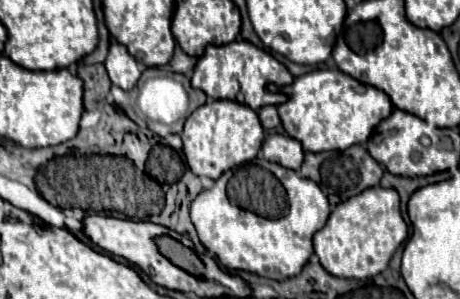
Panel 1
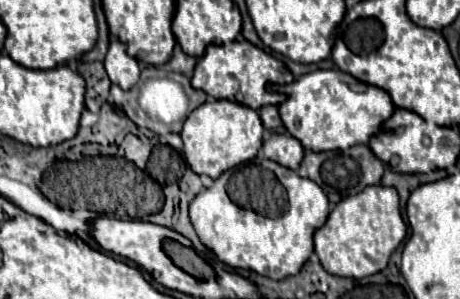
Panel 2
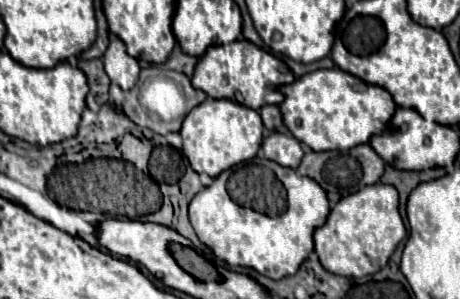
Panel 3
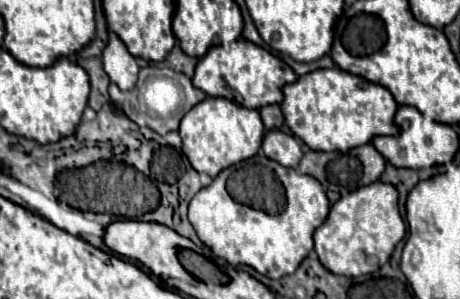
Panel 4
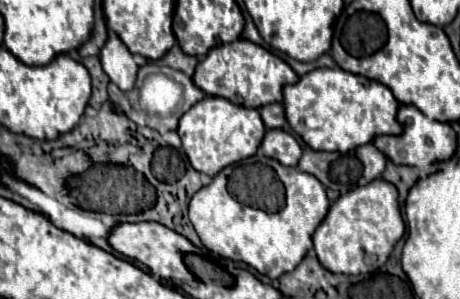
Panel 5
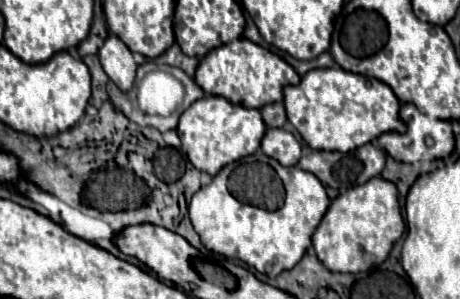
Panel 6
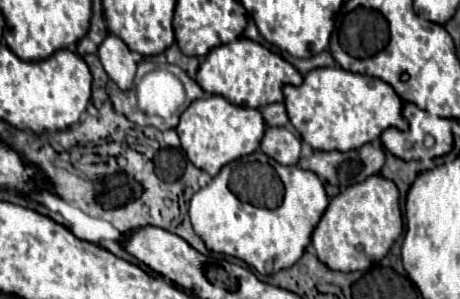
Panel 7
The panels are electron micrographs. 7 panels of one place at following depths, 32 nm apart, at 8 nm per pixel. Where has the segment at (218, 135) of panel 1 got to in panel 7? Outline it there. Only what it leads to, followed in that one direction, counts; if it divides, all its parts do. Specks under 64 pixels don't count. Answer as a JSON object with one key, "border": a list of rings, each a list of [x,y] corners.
{"border":[[[208,96],[194,100],[180,116],[180,124],[176,126],[176,132],[182,142],[182,150],[186,152],[188,160],[208,172],[210,176],[216,176],[222,166],[228,162],[252,154],[264,136],[266,124],[260,114],[260,110],[242,108],[232,102],[228,102],[222,96]]]}

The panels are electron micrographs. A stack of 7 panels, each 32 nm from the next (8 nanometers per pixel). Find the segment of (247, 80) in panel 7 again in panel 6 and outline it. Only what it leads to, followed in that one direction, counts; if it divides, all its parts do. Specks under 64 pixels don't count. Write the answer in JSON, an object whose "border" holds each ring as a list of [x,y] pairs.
{"border":[[[238,38],[230,44],[222,44],[214,48],[200,60],[194,82],[206,94],[222,96],[232,104],[240,104],[244,108],[262,108],[272,102],[282,102],[282,88],[286,84],[298,84],[300,76],[294,72],[290,64],[286,64],[274,52],[246,38]]]}

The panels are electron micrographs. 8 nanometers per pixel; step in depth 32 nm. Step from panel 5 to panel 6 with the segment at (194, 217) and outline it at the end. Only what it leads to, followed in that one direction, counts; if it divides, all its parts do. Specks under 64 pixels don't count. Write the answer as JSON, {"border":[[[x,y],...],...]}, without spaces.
{"border":[[[272,158],[266,162],[276,170],[280,178],[284,178],[286,200],[284,206],[276,212],[268,212],[262,208],[254,208],[238,202],[228,192],[228,181],[234,164],[225,166],[208,186],[202,186],[190,200],[188,212],[194,230],[198,232],[202,244],[220,256],[242,260],[248,266],[256,268],[260,274],[276,278],[284,270],[292,270],[304,252],[312,246],[312,234],[320,220],[324,218],[330,200],[326,196],[324,186],[310,172],[300,170],[298,166],[282,166]]]}

